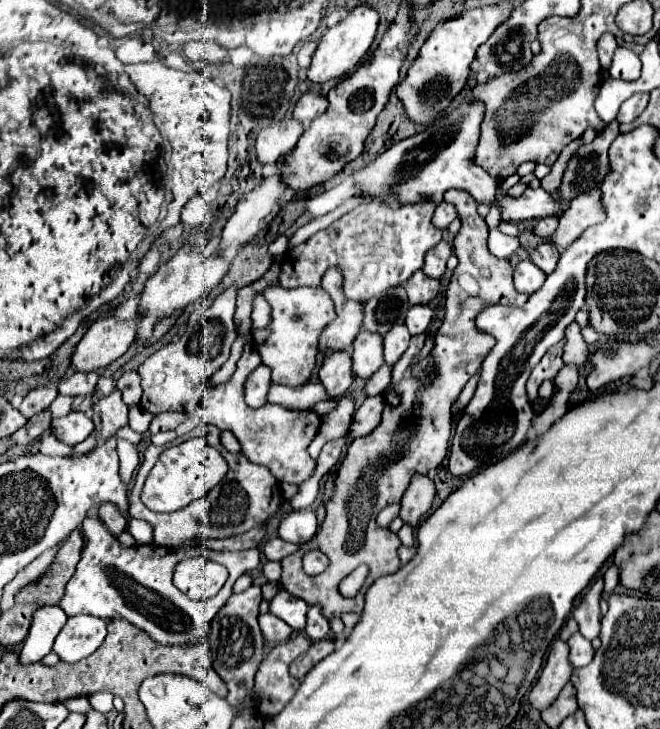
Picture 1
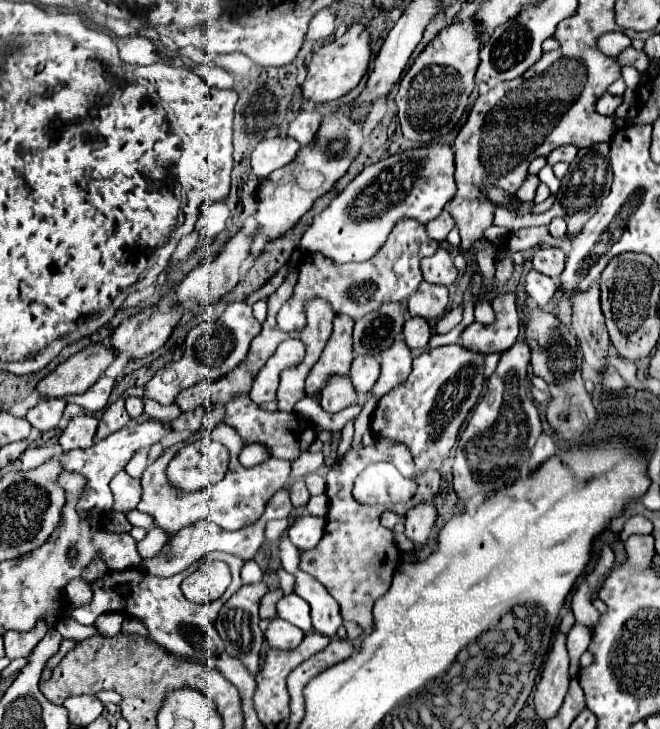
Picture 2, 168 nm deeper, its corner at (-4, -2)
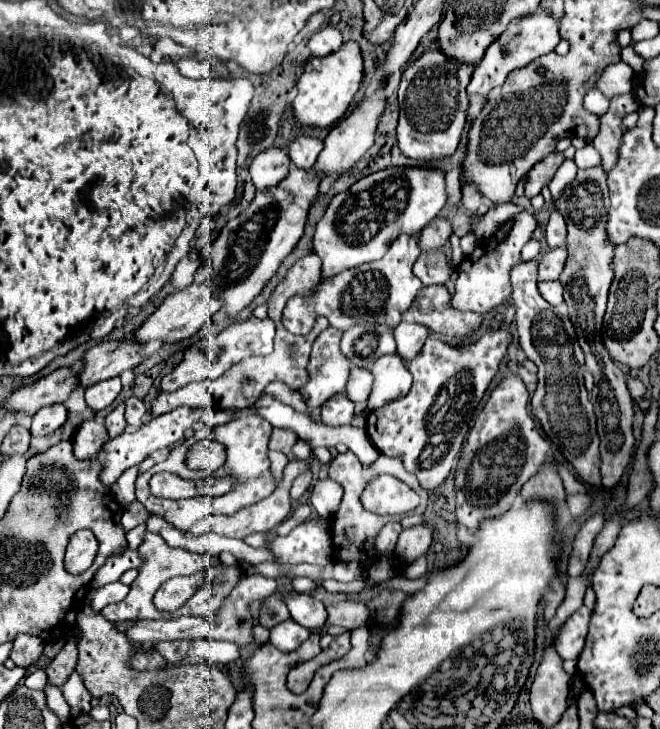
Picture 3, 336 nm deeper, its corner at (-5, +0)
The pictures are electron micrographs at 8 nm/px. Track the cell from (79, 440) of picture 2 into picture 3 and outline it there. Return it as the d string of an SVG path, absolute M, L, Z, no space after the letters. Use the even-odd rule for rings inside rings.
M86 420L78 426L76 434L74 434L74 452L78 460L86 460L86 458L94 458L98 456L98 452L102 450L102 446L110 440L104 422L100 420Z

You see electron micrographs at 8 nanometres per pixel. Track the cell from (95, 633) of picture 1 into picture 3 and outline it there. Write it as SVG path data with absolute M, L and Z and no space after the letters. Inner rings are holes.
M44 669L32 671L24 679L24 685L30 689L44 690L47 684L47 675Z

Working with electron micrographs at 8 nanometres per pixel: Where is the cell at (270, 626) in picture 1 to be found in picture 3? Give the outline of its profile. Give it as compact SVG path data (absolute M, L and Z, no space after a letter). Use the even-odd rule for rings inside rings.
M292 618L280 622L278 626L274 626L270 630L270 642L278 650L282 650L282 652L296 650L308 636L310 636L310 630L304 628L304 626L300 626L300 624L296 624Z

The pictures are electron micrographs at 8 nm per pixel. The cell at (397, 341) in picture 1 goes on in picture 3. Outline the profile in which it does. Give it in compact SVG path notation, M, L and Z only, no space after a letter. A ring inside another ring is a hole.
M396 354L382 356L380 360L376 360L376 364L372 366L370 372L374 376L374 384L372 384L372 394L370 394L368 406L366 406L368 410L382 408L384 404L398 400L400 396L404 396L410 390L412 376L410 376L406 364Z

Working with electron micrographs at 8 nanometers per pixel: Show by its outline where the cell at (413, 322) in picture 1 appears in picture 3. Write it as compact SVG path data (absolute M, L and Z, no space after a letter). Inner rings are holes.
M400 322L396 328L394 328L394 340L398 344L398 350L396 354L404 360L404 362L410 362L418 352L420 348L424 346L426 342L426 336L428 336L428 330L420 324L410 324L410 322Z

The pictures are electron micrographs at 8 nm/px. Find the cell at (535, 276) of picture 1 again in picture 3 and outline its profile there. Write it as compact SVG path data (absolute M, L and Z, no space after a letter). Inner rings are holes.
M556 280L556 282L538 282L538 290L542 294L542 298L546 302L550 302L552 306L560 306L564 300L562 300L562 284Z

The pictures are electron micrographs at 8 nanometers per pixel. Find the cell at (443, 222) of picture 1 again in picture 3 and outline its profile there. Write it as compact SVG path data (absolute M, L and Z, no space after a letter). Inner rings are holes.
M438 216L436 220L432 220L432 224L428 224L422 232L420 232L420 252L428 252L428 250L440 250L448 238L452 234L452 226L446 218Z

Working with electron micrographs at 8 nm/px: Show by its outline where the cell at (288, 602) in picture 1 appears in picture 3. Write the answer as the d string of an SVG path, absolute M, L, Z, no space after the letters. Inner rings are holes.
M300 594L300 596L288 598L286 606L290 610L290 616L298 624L302 624L310 630L322 630L326 626L328 612L326 612L324 604L320 604L320 600L312 600L308 594Z

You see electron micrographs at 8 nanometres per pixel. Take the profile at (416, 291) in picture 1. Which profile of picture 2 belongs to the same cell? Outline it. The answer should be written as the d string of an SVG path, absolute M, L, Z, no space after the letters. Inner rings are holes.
M421 282L417 292L411 294L407 308L411 316L421 316L421 318L441 318L447 310L447 302L449 302L449 294L445 286L439 284L429 284L429 282Z

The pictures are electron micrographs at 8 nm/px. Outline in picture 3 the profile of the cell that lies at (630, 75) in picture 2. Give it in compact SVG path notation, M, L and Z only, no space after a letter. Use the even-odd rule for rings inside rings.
M624 62L610 64L602 72L600 80L596 82L596 88L602 88L606 98L614 98L614 96L620 96L620 94L632 90L632 78L634 78L634 70L628 64L624 64Z

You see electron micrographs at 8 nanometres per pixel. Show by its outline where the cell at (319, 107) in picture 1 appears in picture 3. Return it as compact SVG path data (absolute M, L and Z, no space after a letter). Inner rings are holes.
M298 136L290 142L288 156L290 156L294 166L308 170L308 168L314 166L316 156L320 154L320 148L322 148L322 140L310 138L310 136Z

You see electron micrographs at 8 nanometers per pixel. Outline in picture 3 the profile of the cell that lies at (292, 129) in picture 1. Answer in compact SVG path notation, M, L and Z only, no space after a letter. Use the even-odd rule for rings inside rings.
M268 148L260 152L250 166L250 174L256 190L274 188L278 182L282 182L288 176L288 168L290 168L290 160L286 150Z

